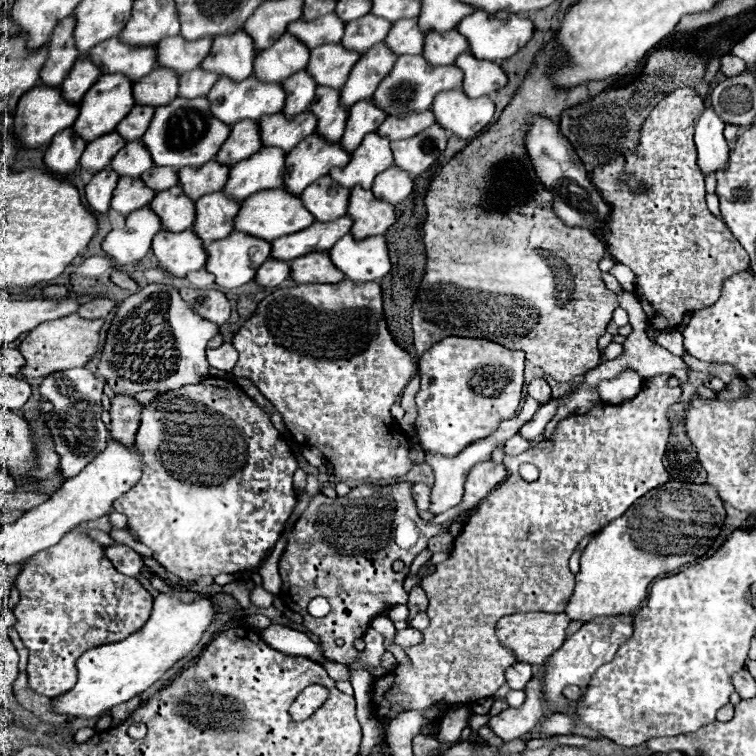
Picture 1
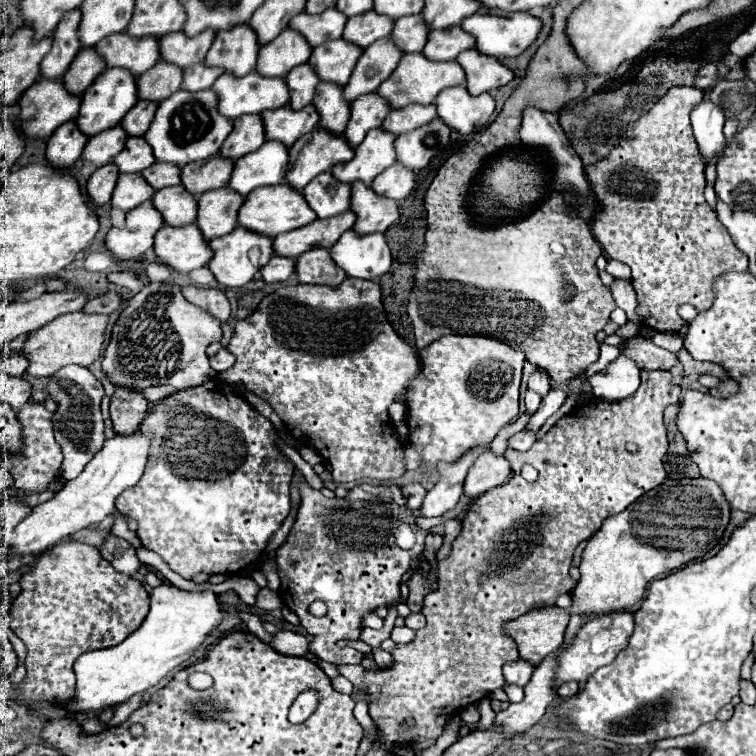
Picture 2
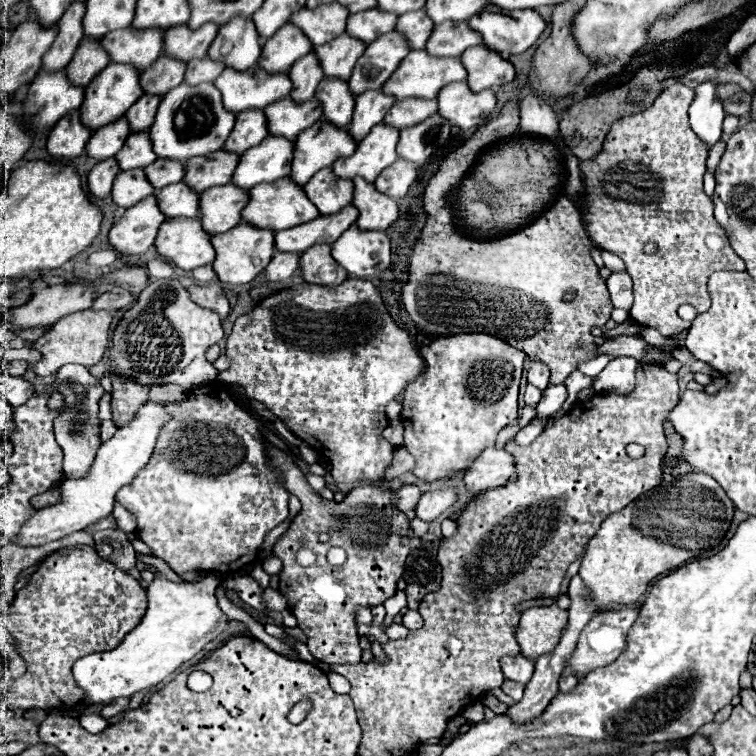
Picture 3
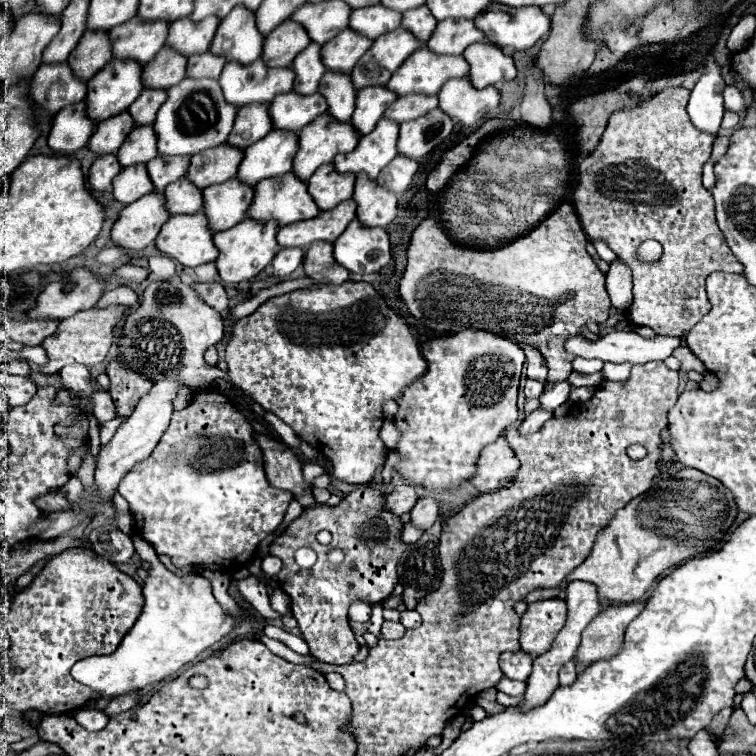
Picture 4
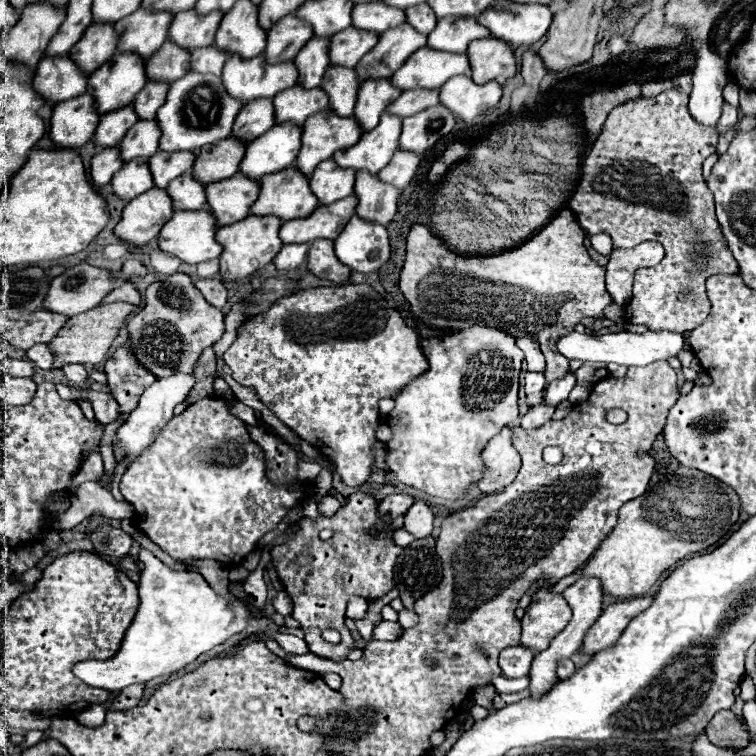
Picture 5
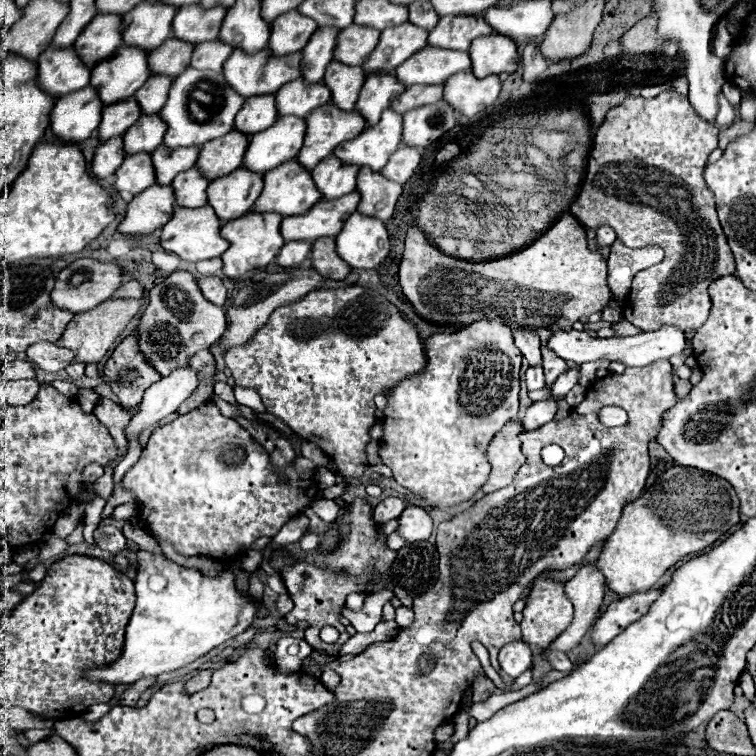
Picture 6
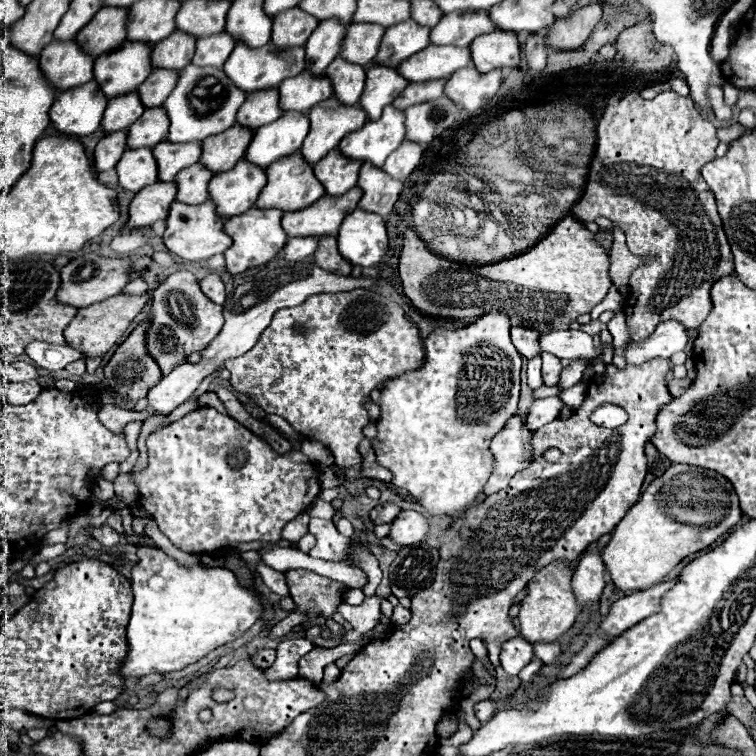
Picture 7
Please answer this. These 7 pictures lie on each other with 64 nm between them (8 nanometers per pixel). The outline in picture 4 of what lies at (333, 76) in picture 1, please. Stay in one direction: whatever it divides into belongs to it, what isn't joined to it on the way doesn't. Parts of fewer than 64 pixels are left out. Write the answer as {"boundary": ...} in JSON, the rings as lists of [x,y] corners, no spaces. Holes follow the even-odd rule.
{"boundary":[[[344,30],[340,38],[332,38],[332,42],[326,42],[320,54],[326,70],[348,74],[370,46],[372,42],[368,42],[368,38],[356,38],[352,30]]]}

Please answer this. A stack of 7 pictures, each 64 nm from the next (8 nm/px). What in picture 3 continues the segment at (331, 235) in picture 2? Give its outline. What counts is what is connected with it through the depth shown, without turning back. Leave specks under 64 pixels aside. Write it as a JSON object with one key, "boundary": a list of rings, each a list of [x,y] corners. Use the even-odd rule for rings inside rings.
{"boundary":[[[346,206],[340,214],[332,214],[332,218],[316,218],[316,222],[306,222],[304,226],[294,226],[292,230],[282,230],[276,234],[276,250],[302,254],[314,244],[334,244],[342,232],[346,232],[358,214],[354,206]]]}

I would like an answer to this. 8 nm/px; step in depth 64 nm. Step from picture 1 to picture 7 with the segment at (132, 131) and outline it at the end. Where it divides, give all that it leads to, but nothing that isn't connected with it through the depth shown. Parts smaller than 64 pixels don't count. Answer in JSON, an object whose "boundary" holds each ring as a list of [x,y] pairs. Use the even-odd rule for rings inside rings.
{"boundary":[[[152,70],[150,78],[146,78],[144,84],[136,90],[144,108],[158,108],[164,104],[172,88],[176,86],[178,74],[172,74],[172,70]]]}

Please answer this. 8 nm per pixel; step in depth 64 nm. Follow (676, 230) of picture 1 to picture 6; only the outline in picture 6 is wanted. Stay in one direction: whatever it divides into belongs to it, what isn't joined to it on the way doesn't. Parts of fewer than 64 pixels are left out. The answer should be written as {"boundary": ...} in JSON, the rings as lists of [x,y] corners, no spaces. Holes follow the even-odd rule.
{"boundary":[[[666,90],[656,98],[628,96],[620,106],[608,110],[606,120],[596,130],[592,152],[588,156],[586,174],[578,198],[570,204],[570,212],[592,230],[602,224],[614,228],[618,240],[628,248],[658,244],[666,256],[660,264],[640,270],[634,276],[632,290],[624,302],[624,318],[636,328],[650,332],[662,326],[674,326],[682,332],[698,330],[710,314],[708,286],[714,278],[736,272],[734,256],[720,228],[714,194],[704,182],[704,166],[708,156],[718,148],[718,128],[710,122],[696,118],[686,96]]]}

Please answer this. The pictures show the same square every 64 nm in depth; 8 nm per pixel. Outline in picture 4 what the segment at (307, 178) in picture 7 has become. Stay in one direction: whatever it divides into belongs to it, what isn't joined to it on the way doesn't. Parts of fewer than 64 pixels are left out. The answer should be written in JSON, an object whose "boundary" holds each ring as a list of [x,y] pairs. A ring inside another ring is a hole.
{"boundary":[[[292,172],[284,178],[270,178],[254,186],[254,200],[248,208],[248,218],[258,222],[276,220],[278,226],[288,226],[294,222],[310,220],[318,216],[318,206],[306,190],[306,184],[296,182]]]}

